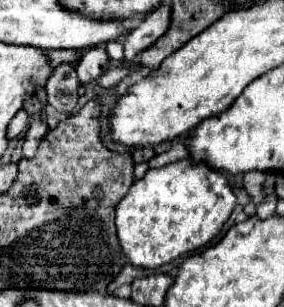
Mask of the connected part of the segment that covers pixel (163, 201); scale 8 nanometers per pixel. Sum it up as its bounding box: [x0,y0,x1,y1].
[116,159,236,269]

